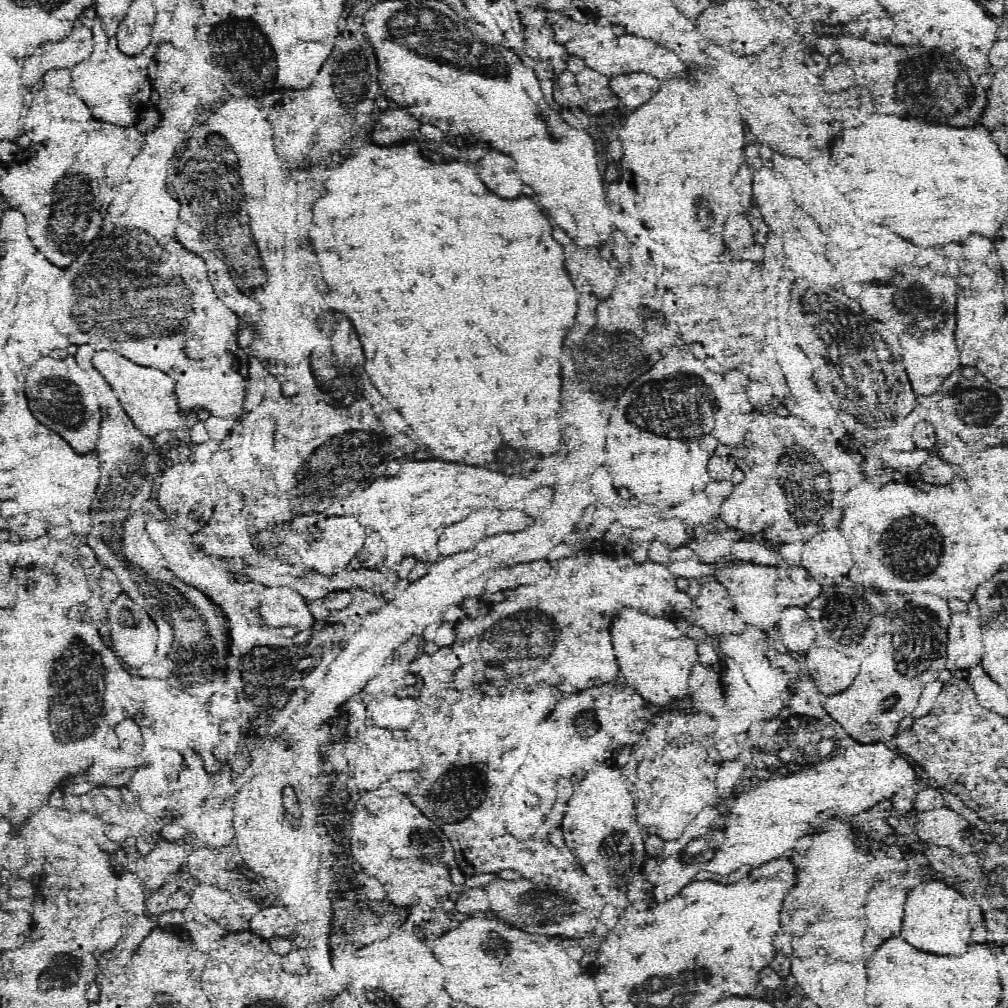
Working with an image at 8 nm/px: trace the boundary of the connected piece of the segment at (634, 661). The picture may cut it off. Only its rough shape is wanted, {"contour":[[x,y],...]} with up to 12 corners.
{"contour":[[632,609],[608,633],[620,675],[646,703],[687,696],[694,641]]}

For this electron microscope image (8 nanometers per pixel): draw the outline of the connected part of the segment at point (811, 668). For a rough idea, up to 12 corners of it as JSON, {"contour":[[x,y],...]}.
{"contour":[[812,647],[804,665],[826,697],[844,691],[858,663],[842,651]]}

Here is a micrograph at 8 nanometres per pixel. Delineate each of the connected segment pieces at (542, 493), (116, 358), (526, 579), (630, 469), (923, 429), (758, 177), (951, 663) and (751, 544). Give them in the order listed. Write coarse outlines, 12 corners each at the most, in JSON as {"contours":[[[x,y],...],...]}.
{"contours":[[[544,485],[524,497],[526,515],[536,519],[550,503],[552,491]],[[118,353],[92,363],[142,435],[178,427],[164,373]],[[546,561],[520,563],[488,579],[484,595],[538,585],[548,577]],[[672,347],[608,419],[604,469],[642,505],[704,491],[744,441],[738,387]],[[928,423],[916,425],[912,443],[922,451],[934,443],[932,427]],[[754,171],[752,197],[794,279],[836,287],[826,235],[794,205],[788,181]],[[968,613],[952,615],[946,669],[980,661],[980,625]],[[750,539],[734,543],[730,553],[738,561],[780,565],[772,551]]]}

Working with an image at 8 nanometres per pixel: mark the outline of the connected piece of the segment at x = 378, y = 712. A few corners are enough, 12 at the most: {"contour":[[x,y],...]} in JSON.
{"contour":[[384,695],[372,709],[372,725],[408,729],[416,717],[410,697]]}

